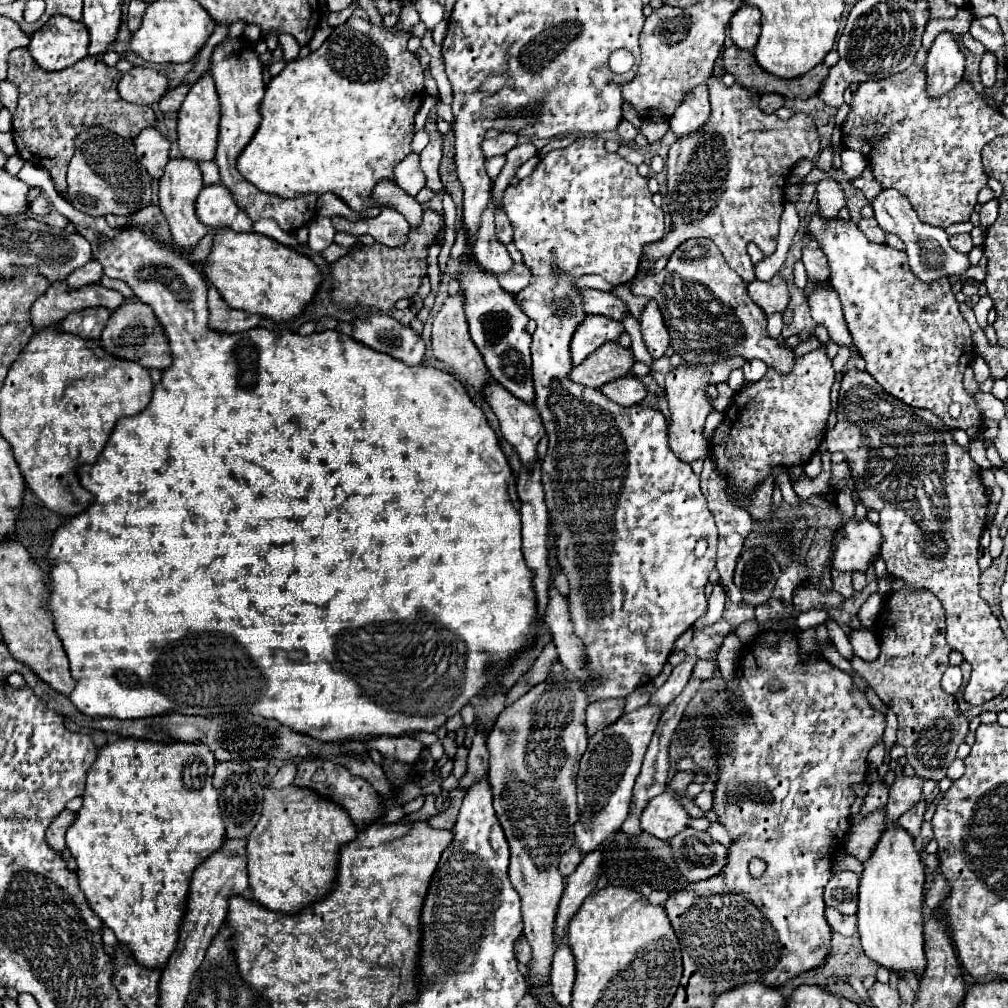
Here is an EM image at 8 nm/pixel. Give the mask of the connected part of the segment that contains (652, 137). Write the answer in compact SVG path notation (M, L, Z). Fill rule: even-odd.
M644 120L641 126L641 131L650 144L663 137L668 129L669 123L667 121L652 122Z

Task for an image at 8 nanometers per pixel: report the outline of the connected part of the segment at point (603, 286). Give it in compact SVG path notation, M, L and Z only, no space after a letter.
M583 275L583 277L577 279L577 285L581 289L591 287L591 289L599 289L599 291L613 291L613 285L609 281L605 281L603 277L599 277L599 275Z

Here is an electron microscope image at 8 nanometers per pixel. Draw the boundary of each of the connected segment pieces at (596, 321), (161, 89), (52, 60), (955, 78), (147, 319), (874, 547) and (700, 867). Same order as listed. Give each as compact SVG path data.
M587 315L571 339L573 361L583 361L607 341L619 341L621 333L625 333L623 323L599 315Z
M135 67L119 81L121 99L137 105L157 105L169 89L169 79L153 69Z
M51 17L47 25L43 25L39 31L31 35L29 43L29 53L37 61L37 65L45 71L61 71L77 61L87 57L87 47L89 47L89 31L81 21L71 21L67 17Z
M943 31L937 35L927 57L927 93L939 97L955 87L965 73L965 55L959 41Z
M127 301L125 307L119 307L119 311L115 311L115 315L111 315L111 319L105 325L103 335L101 335L101 347L117 359L137 361L139 365L143 365L147 369L165 371L173 361L169 343L157 325L157 317L153 315L151 307L141 301Z
M855 521L843 527L843 539L835 541L835 569L839 571L867 571L881 553L883 535L871 521Z
M689 827L689 831L681 831L669 843L675 851L679 871L687 881L711 879L727 865L727 847L713 841L705 831L695 831Z

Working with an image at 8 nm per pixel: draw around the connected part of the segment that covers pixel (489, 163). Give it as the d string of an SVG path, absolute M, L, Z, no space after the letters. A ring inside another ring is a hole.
M491 157L485 161L485 167L487 167L487 173L491 179L495 179L499 175L503 165L505 165L505 157Z

